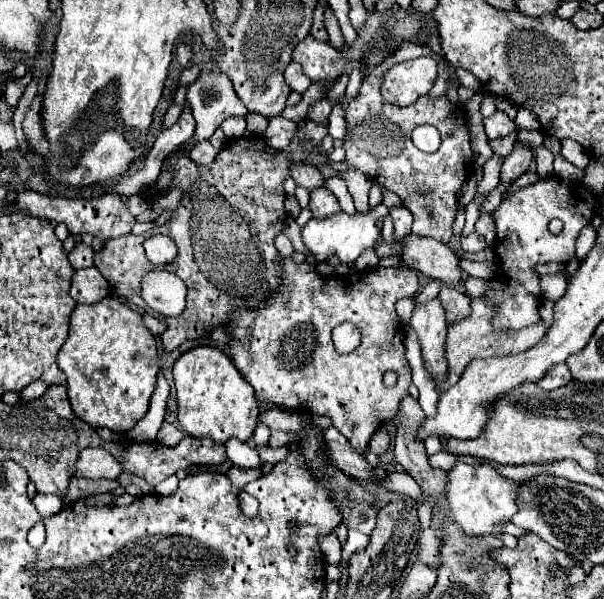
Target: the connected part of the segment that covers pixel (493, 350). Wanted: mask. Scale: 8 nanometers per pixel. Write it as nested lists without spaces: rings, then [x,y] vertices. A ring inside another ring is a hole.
[[[475,298],[471,302],[471,316],[465,318],[465,320],[459,320],[453,326],[449,326],[449,330],[447,330],[447,362],[449,362],[449,370],[447,370],[447,382],[445,384],[439,384],[439,390],[441,392],[447,390],[449,386],[455,386],[459,382],[463,370],[467,368],[467,364],[471,360],[523,352],[523,350],[535,346],[541,340],[541,336],[545,336],[545,332],[547,332],[547,324],[543,320],[539,320],[533,326],[521,328],[517,332],[495,330],[495,326],[493,326],[493,314],[495,314],[493,302],[489,302],[487,298]]]

